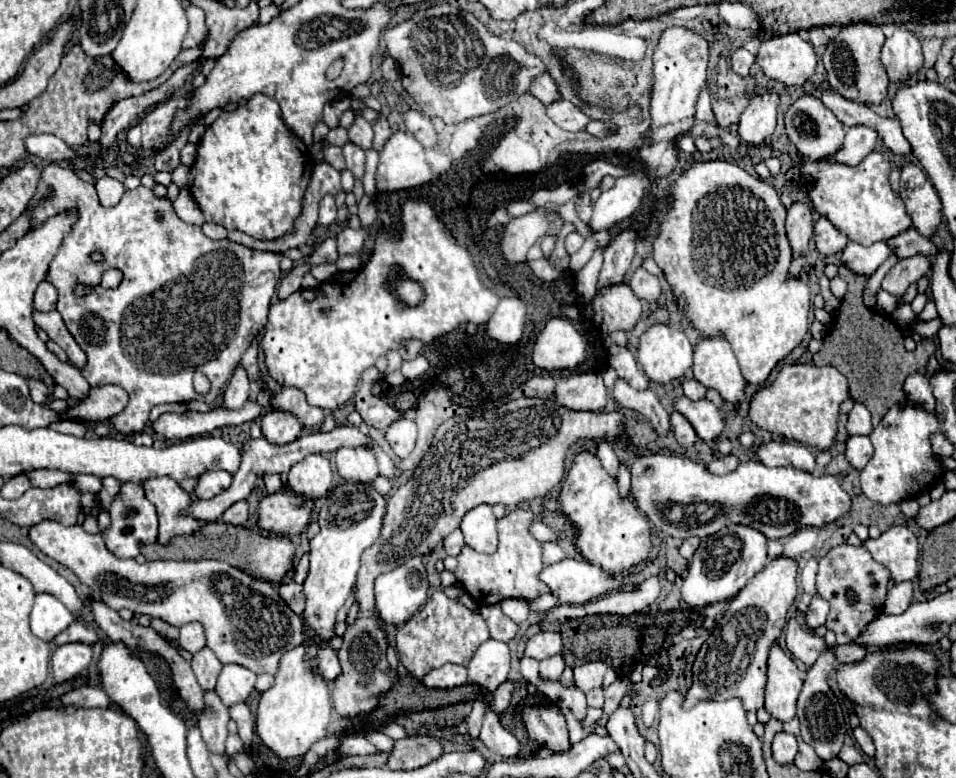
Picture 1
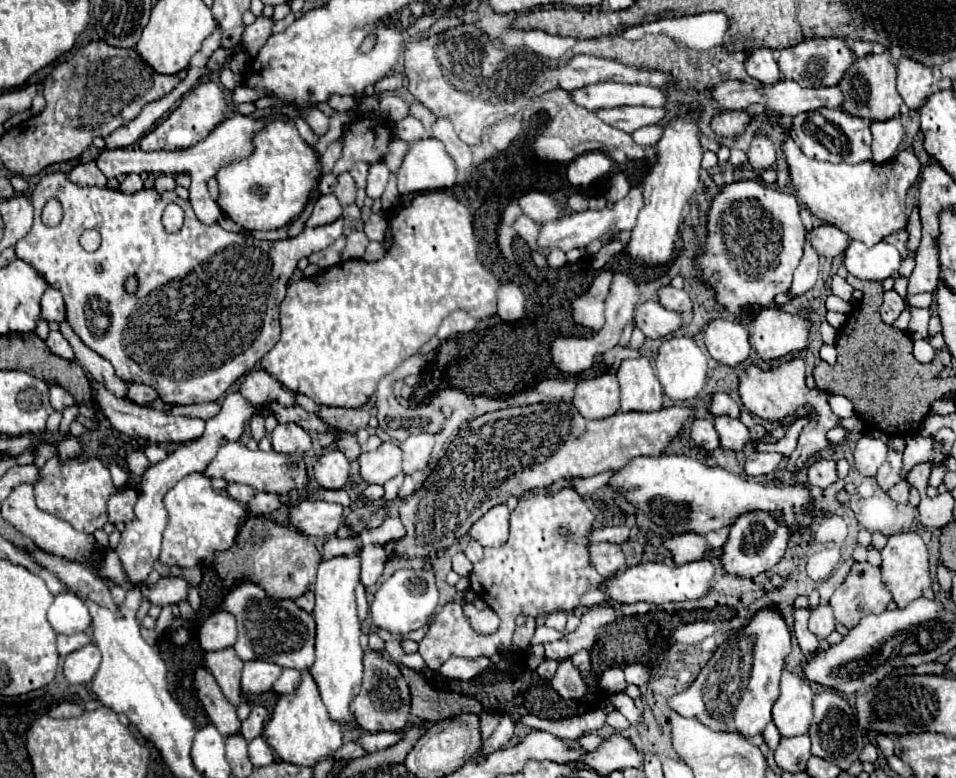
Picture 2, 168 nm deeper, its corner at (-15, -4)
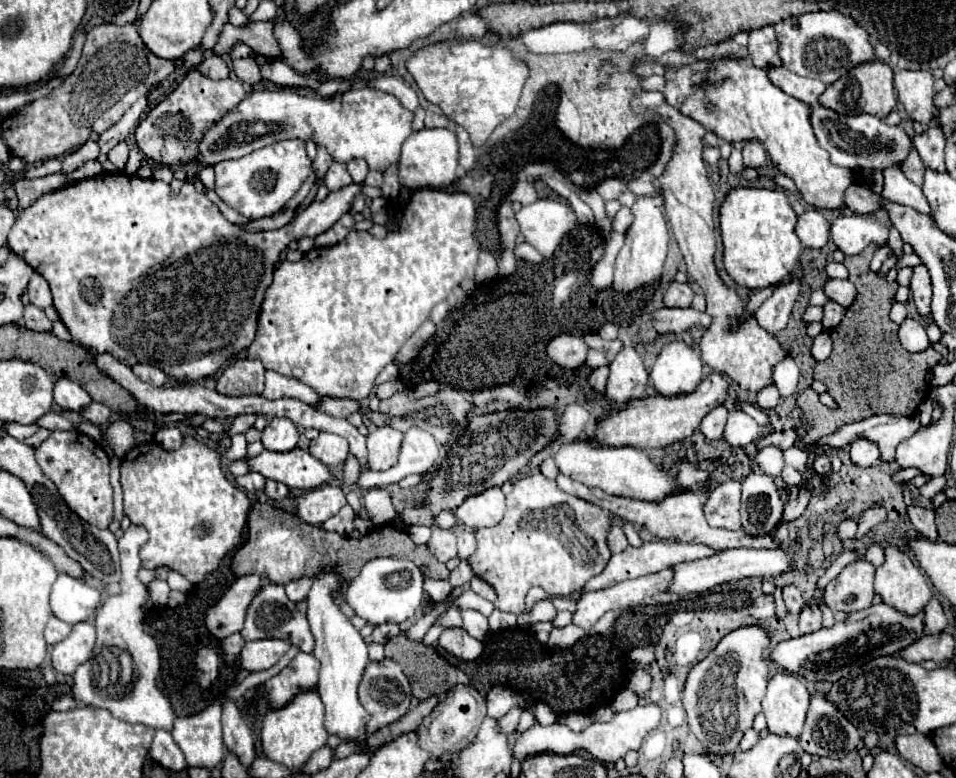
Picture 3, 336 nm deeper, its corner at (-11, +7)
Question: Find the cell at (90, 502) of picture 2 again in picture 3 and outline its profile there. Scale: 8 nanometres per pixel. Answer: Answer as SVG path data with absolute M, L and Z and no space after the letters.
M53 431L49 439L35 447L35 459L47 479L55 483L59 495L63 495L63 501L71 507L71 511L75 511L83 521L103 529L111 523L113 489L109 485L109 457L99 443L91 441L83 433Z

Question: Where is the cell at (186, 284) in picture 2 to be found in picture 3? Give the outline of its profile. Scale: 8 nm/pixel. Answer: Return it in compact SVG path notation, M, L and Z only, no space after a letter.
M101 173L97 177L91 177L91 179L85 179L79 183L71 183L63 189L45 193L35 203L31 203L27 209L19 211L17 223L9 233L9 249L13 253L17 253L19 257L23 257L37 273L41 273L47 279L51 293L53 293L53 305L55 305L61 321L67 325L71 337L77 339L79 345L83 345L87 349L95 349L99 353L111 353L117 361L127 363L129 367L137 365L137 363L149 363L149 365L165 371L165 375L169 379L185 383L185 381L197 381L197 379L215 375L229 359L237 357L241 351L245 351L251 345L251 341L257 335L263 295L265 295L267 287L271 285L273 271L275 271L275 265L277 265L281 253L287 249L287 245L291 241L299 241L303 237L317 237L317 235L325 233L329 227L333 227L333 223L351 209L353 197L357 193L361 193L361 185L357 185L357 183L347 185L335 193L329 193L327 199L323 199L323 201L313 201L305 211L301 211L291 223L287 223L281 229L247 231L243 227L229 223L219 213L217 205L213 205L203 193L197 193L191 183L185 183L181 187L181 191L171 197L169 183L155 181L155 179L141 179L137 175L125 175L125 173Z

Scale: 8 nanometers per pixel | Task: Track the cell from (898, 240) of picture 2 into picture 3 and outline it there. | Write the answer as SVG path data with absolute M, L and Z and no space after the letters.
M851 185L847 189L847 207L857 215L877 215L883 207L883 199L879 193L867 187Z

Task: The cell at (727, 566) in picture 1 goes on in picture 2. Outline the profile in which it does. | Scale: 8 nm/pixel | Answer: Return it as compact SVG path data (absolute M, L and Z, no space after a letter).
M761 510L745 512L731 524L731 532L729 532L729 540L725 544L721 564L723 564L725 572L729 572L729 574L755 576L755 574L767 572L783 558L783 554L787 550L787 542L789 542L789 530L773 514L761 512Z

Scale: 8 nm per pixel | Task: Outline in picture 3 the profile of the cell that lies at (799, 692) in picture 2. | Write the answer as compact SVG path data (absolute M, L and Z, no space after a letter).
M777 671L763 697L763 713L767 717L769 733L799 737L807 709L809 691L803 681L789 671Z

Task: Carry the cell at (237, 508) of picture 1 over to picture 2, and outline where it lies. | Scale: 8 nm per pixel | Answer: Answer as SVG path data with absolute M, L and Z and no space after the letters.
M263 492L263 494L257 494L247 506L249 506L249 512L251 514L271 514L273 510L279 508L279 496L277 494L271 494L271 492Z

